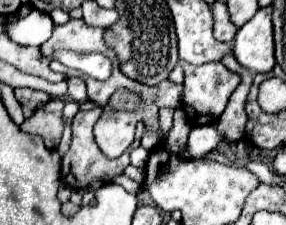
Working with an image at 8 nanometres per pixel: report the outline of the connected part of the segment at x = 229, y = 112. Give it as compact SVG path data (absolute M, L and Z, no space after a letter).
M226 54L220 62L224 66L228 66L230 70L242 75L239 86L230 96L230 102L224 110L224 114L218 118L218 132L222 132L224 140L226 142L238 142L244 138L244 126L246 126L244 102L246 102L254 74L241 66L237 60L234 60L234 54Z

